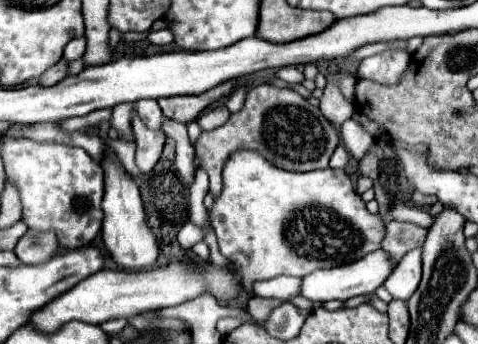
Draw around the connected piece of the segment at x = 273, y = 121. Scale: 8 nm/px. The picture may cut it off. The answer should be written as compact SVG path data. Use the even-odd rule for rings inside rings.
M261 84L247 92L243 108L237 114L231 114L231 118L223 126L209 132L201 132L195 150L199 152L201 166L209 174L209 192L217 200L223 188L223 166L237 150L255 150L263 154L273 166L283 170L309 172L327 168L337 144L339 132L331 122L327 122L327 118L323 118L317 106L309 104L295 90Z

